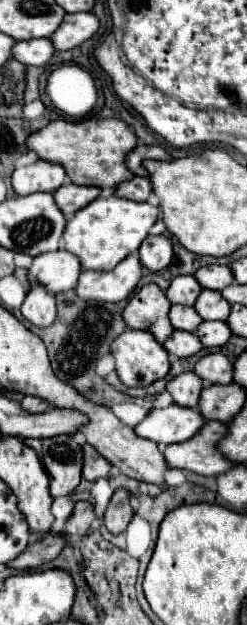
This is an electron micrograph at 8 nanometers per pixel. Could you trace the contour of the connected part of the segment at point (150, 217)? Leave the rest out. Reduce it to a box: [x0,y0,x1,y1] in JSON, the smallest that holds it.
[63,194,159,270]

